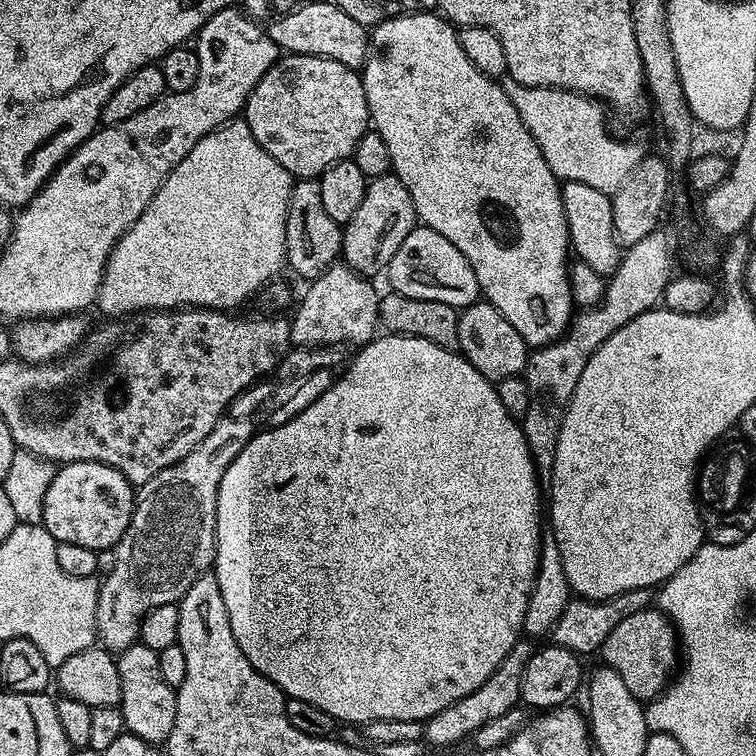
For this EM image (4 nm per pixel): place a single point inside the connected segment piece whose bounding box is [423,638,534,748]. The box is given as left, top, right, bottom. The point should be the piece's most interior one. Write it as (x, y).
(501, 692)

